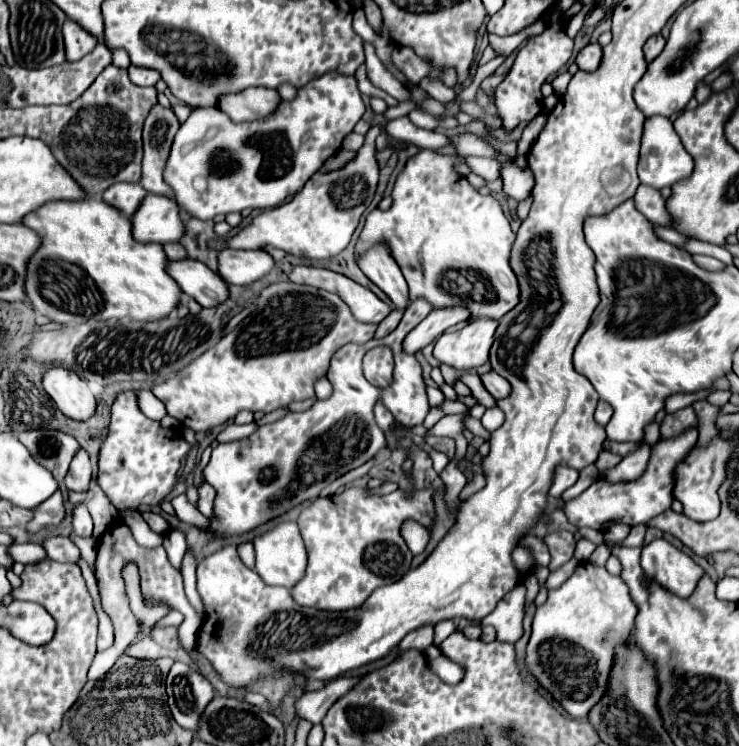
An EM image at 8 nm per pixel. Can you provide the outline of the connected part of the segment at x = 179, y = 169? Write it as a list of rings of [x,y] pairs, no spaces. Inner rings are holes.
[[[329,71],[305,87],[297,89],[295,99],[283,101],[271,115],[255,121],[233,123],[217,107],[197,107],[175,135],[165,167],[165,183],[175,191],[175,201],[197,219],[213,219],[219,213],[241,213],[243,209],[273,209],[291,199],[309,177],[341,149],[345,135],[353,131],[365,113],[365,103],[357,89],[355,75]]]

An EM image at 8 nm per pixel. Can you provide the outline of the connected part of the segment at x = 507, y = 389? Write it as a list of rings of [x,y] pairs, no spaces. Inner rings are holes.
[[[489,371],[480,376],[480,378],[483,385],[485,385],[485,389],[487,389],[495,399],[503,399],[505,395],[511,393],[511,385],[509,385],[509,381],[507,381],[505,377],[497,375],[495,371]]]

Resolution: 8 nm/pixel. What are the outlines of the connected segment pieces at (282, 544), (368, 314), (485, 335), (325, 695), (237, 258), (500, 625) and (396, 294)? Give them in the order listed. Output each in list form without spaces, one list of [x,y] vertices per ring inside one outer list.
[[[295,521],[279,523],[267,533],[257,535],[253,539],[253,545],[255,545],[255,555],[257,555],[255,571],[267,585],[281,585],[281,587],[291,589],[293,583],[297,583],[297,579],[301,579],[301,575],[305,573],[307,553],[305,553],[305,545],[303,545],[303,539]]]
[[[301,265],[291,271],[289,279],[295,283],[313,285],[313,287],[339,295],[351,309],[353,317],[361,323],[379,324],[391,313],[391,307],[387,303],[383,303],[373,291],[369,291],[367,287],[355,283],[353,279],[349,279],[341,273]]]
[[[477,319],[461,331],[443,333],[433,347],[433,357],[459,371],[481,367],[489,359],[493,335],[497,329],[495,319]]]
[[[351,677],[351,679],[337,679],[333,683],[329,683],[325,689],[321,691],[311,691],[311,693],[303,693],[297,701],[295,701],[295,715],[299,719],[309,721],[311,725],[321,723],[321,719],[325,717],[325,711],[341,697],[345,695],[345,691],[349,691],[349,687],[357,685],[359,677]]]
[[[223,249],[217,257],[217,273],[227,285],[251,285],[273,269],[273,259],[261,251]]]
[[[519,583],[515,591],[507,593],[505,599],[497,603],[493,613],[489,613],[481,625],[493,625],[499,641],[514,644],[523,635],[521,627],[523,605],[525,605],[525,587],[523,583]]]
[[[375,243],[367,251],[361,253],[357,259],[359,269],[379,287],[383,289],[397,309],[405,309],[409,305],[407,295],[407,283],[401,275],[401,269],[397,261],[391,255],[391,249],[387,243]]]

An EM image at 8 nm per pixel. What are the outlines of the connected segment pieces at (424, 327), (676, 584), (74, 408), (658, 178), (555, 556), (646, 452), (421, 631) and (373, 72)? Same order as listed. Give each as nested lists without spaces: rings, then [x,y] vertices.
[[[443,307],[443,309],[433,309],[415,329],[409,331],[409,335],[403,341],[403,349],[407,353],[421,351],[425,345],[433,343],[445,329],[453,327],[455,323],[467,321],[469,311],[465,307]]]
[[[655,539],[643,547],[641,569],[647,581],[655,581],[681,599],[687,599],[695,591],[699,579],[705,573],[693,563],[689,555],[665,539]]]
[[[47,369],[43,375],[43,389],[55,401],[55,405],[75,421],[85,421],[95,411],[95,397],[87,383],[69,369]]]
[[[653,115],[653,117],[645,119],[639,165],[637,165],[637,173],[639,173],[641,183],[655,187],[655,189],[671,187],[673,183],[677,183],[677,179],[685,179],[685,175],[689,175],[689,171],[693,171],[693,159],[685,151],[679,135],[673,129],[673,123],[661,115]]]
[[[555,531],[555,533],[549,533],[547,537],[543,537],[543,541],[551,553],[551,563],[549,563],[551,571],[555,571],[557,567],[561,567],[565,561],[569,561],[573,557],[573,549],[575,549],[573,533]]]
[[[639,441],[639,447],[635,451],[631,451],[629,455],[625,455],[619,465],[615,465],[613,469],[609,469],[609,471],[603,473],[603,479],[613,481],[613,483],[639,479],[643,475],[645,467],[647,467],[649,455],[651,455],[649,445],[645,441]]]
[[[423,625],[419,629],[413,629],[411,633],[408,633],[402,641],[399,643],[400,655],[407,649],[419,649],[419,651],[425,651],[427,647],[433,645],[433,625]]]
[[[373,49],[365,51],[365,55],[367,55],[365,65],[367,65],[367,77],[369,77],[369,81],[373,85],[381,87],[383,91],[387,91],[389,95],[393,95],[397,101],[407,101],[409,99],[407,89],[397,81],[397,77],[391,71],[385,69],[385,65],[379,61],[379,57],[375,55],[375,51]]]

